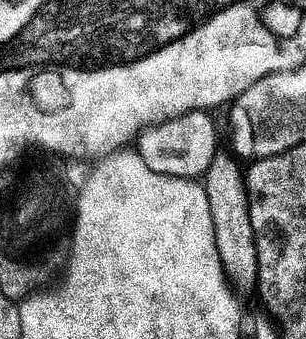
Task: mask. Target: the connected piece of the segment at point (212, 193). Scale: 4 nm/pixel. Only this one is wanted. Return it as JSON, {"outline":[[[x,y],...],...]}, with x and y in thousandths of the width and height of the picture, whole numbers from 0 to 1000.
{"outline":[[[732,442],[709,445],[690,493],[667,522],[676,584],[686,590],[690,643],[699,649],[712,743],[745,823],[775,870],[830,867],[846,847],[846,767],[837,687],[820,661],[804,566],[801,510],[781,475]]]}

